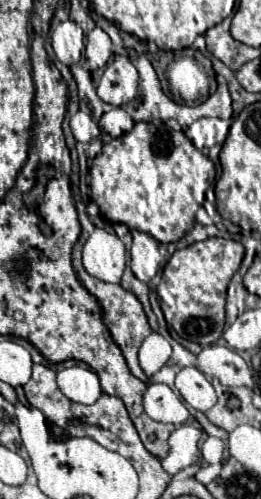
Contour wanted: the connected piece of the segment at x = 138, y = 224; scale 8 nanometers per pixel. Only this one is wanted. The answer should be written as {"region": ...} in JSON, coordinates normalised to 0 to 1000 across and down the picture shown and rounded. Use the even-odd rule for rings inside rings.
{"region":[[[521,246],[498,267],[398,287],[352,323],[345,355],[352,403],[383,415],[391,435],[429,447],[475,447],[490,459],[567,467],[613,487],[674,487],[743,455],[743,431],[778,411],[793,379],[824,365],[828,343],[820,327],[774,311],[697,263],[621,259],[590,246]]]}

